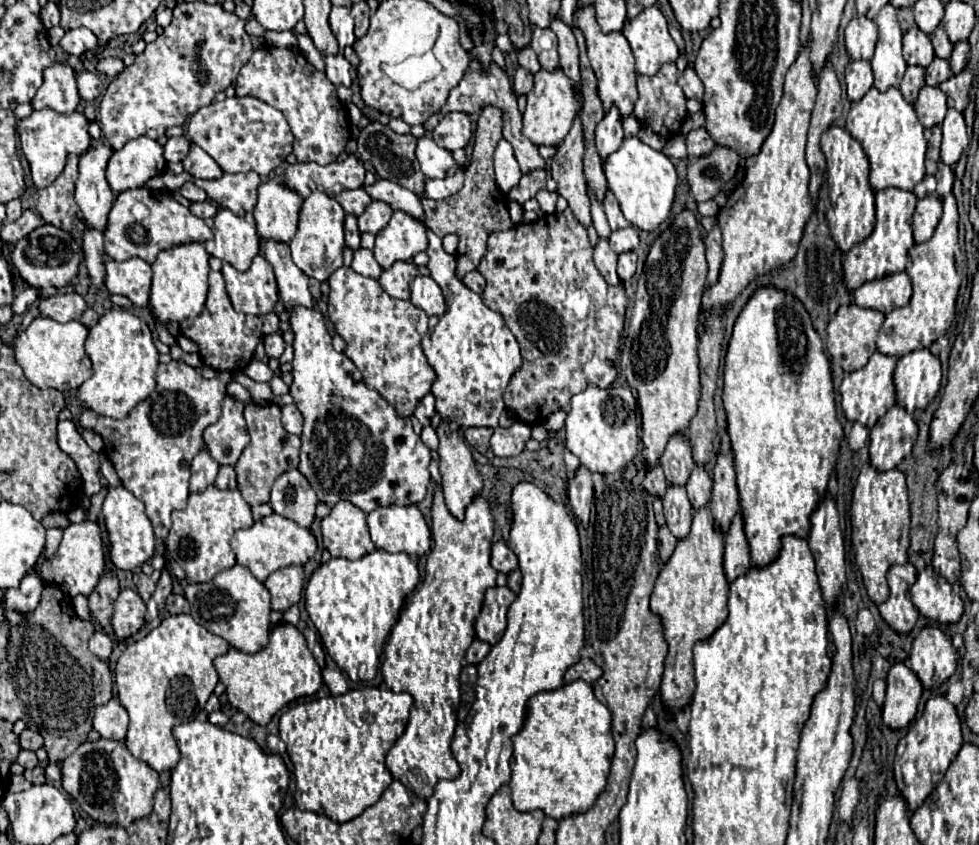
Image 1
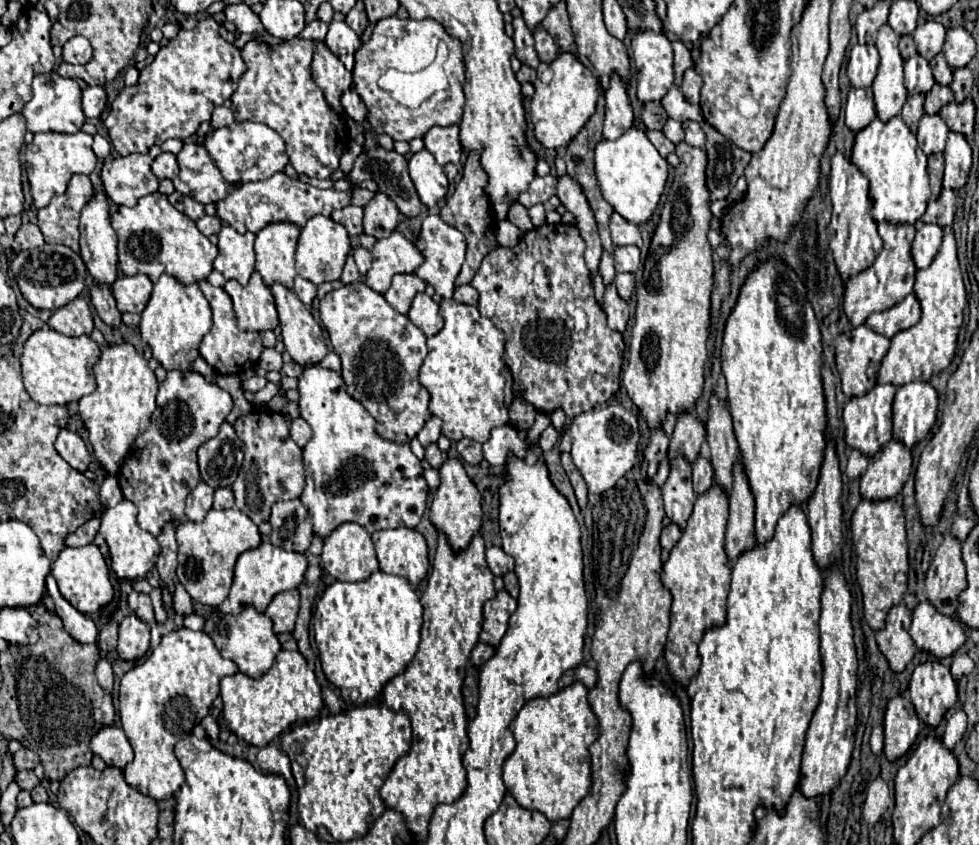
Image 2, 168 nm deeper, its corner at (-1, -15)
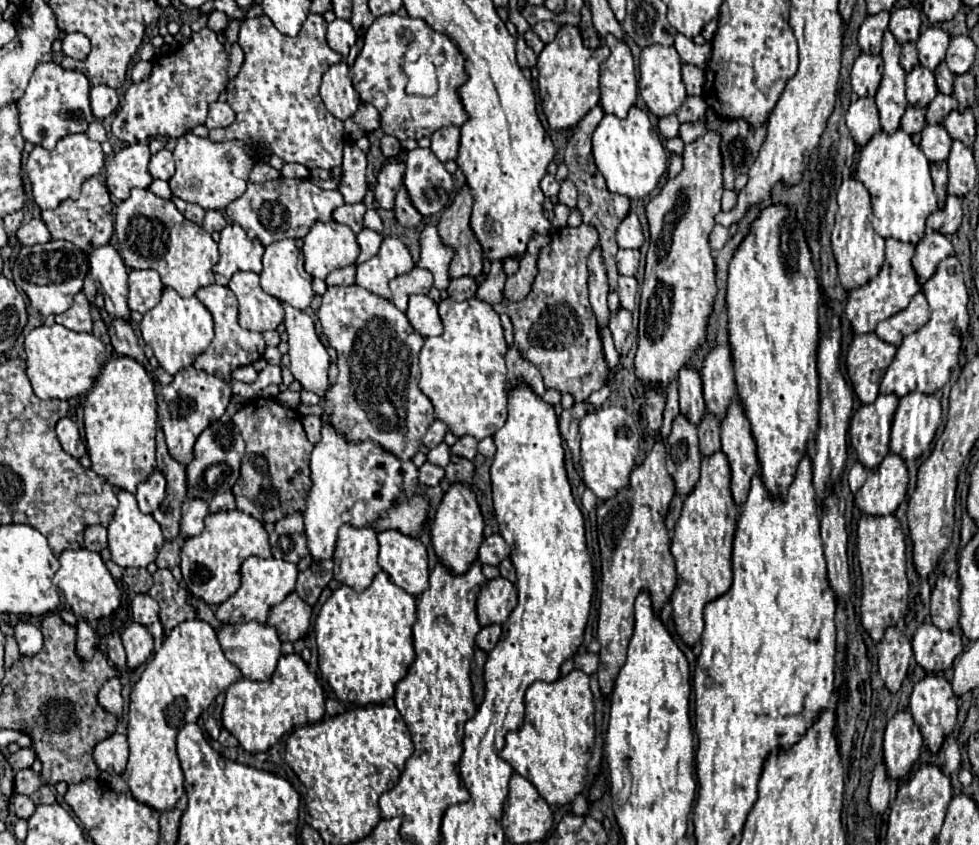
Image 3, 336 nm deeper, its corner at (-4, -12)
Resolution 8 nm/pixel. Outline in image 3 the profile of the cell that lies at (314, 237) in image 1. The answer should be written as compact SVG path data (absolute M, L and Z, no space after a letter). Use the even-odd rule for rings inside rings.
M337 221L315 223L303 241L305 271L317 279L325 279L331 271L353 265L359 255L355 233Z

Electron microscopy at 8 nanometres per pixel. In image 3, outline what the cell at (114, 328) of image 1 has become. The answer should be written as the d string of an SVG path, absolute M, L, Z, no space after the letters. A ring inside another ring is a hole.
M115 357L103 367L103 373L87 395L83 409L83 427L91 471L103 477L109 485L135 493L137 485L147 481L147 477L151 477L151 473L157 469L157 401L151 375L135 359Z

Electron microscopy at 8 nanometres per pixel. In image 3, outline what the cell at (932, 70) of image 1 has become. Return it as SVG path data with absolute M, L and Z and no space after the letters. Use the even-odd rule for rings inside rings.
M937 93L937 97L927 107L927 115L925 115L927 123L929 125L939 125L947 117L947 113L951 113L955 109L957 109L957 101L955 101L953 95Z

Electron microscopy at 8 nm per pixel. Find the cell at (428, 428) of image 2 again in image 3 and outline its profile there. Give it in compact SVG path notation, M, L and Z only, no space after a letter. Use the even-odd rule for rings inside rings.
M437 419L437 421L433 421L433 423L431 423L431 427L427 429L425 437L423 437L423 445L425 445L427 449L437 447L439 443L443 443L445 433L447 433L447 425L445 425L443 421L439 421L439 419Z

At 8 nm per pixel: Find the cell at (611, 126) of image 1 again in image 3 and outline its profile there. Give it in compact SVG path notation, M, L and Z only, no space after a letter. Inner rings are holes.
M607 35L605 41L611 49L611 55L601 65L599 103L605 113L613 113L625 119L629 107L633 107L637 101L637 77L635 77L633 55L623 39Z

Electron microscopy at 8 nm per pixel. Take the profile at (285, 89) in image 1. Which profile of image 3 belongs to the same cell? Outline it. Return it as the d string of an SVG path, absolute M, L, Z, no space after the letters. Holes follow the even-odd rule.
M265 15L245 19L237 39L245 61L227 87L227 103L235 111L235 121L229 127L211 129L208 138L241 139L281 157L285 163L301 163L307 169L321 167L331 171L333 167L341 167L345 145L343 121L333 117L319 97L323 73L341 61L341 55L327 45L325 33L327 21L323 15L309 15L295 37L279 33Z

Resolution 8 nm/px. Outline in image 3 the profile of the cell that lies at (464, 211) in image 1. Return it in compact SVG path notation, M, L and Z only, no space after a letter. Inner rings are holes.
M463 187L453 203L443 211L439 219L439 237L443 237L443 245L455 249L455 257L449 265L449 277L477 277L483 269L481 259L481 245L477 243L473 231L469 229L469 217L471 217L471 205L473 199L469 195L469 189ZM477 257L477 263L473 261Z

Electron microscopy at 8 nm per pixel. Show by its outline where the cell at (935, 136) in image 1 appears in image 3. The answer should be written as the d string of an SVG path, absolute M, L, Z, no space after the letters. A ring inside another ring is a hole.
M933 163L931 165L931 177L935 183L935 193L939 199L939 207L945 205L945 197L947 197L947 163Z

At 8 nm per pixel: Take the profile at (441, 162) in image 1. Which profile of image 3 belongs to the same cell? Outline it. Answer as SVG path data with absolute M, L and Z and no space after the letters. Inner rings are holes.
M415 149L405 155L405 189L409 201L423 215L435 215L445 209L453 191L453 177L431 149Z

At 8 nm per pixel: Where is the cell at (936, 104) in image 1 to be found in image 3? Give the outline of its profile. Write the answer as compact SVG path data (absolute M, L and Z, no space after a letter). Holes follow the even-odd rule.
M927 125L921 133L921 149L925 157L935 163L935 161L945 161L951 151L951 137L945 131L943 125Z

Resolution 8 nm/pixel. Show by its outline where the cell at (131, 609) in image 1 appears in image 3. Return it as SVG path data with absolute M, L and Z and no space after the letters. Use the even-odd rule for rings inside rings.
M133 623L129 625L123 635L121 635L123 647L127 651L127 667L129 669L137 669L139 665L143 665L151 653L153 653L153 637L149 635L147 627Z

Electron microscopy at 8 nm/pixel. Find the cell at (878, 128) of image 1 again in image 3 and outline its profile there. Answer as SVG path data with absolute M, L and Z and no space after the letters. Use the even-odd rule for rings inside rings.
M901 129L893 135L877 133L863 149L857 163L857 179L867 187L873 205L873 229L883 239L899 239L917 245L925 235L927 217L937 211L937 197L923 151Z

